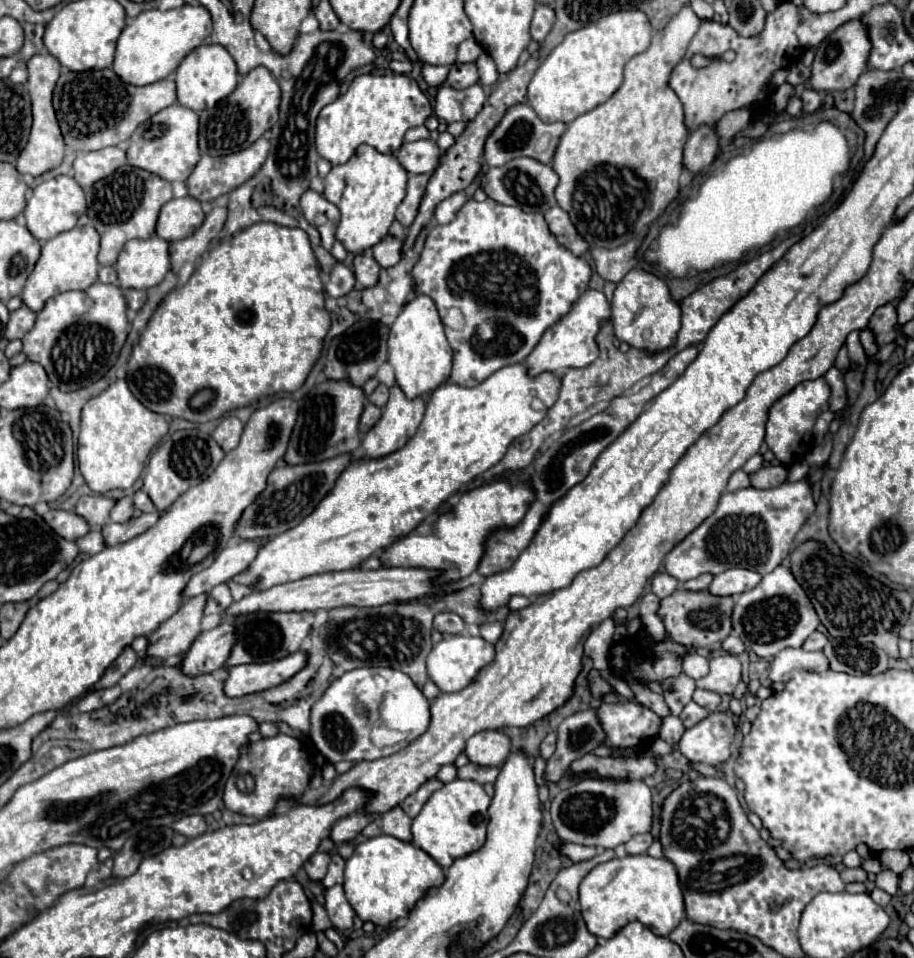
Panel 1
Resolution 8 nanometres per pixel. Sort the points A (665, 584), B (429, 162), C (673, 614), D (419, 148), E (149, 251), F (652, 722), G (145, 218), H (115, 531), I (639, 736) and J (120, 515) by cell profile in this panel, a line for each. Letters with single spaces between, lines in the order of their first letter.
A
B D
C
E
F I
G
H
J

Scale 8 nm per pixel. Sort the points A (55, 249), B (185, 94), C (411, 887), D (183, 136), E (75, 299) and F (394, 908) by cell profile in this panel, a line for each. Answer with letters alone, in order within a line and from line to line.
A
B
C F
D
E

